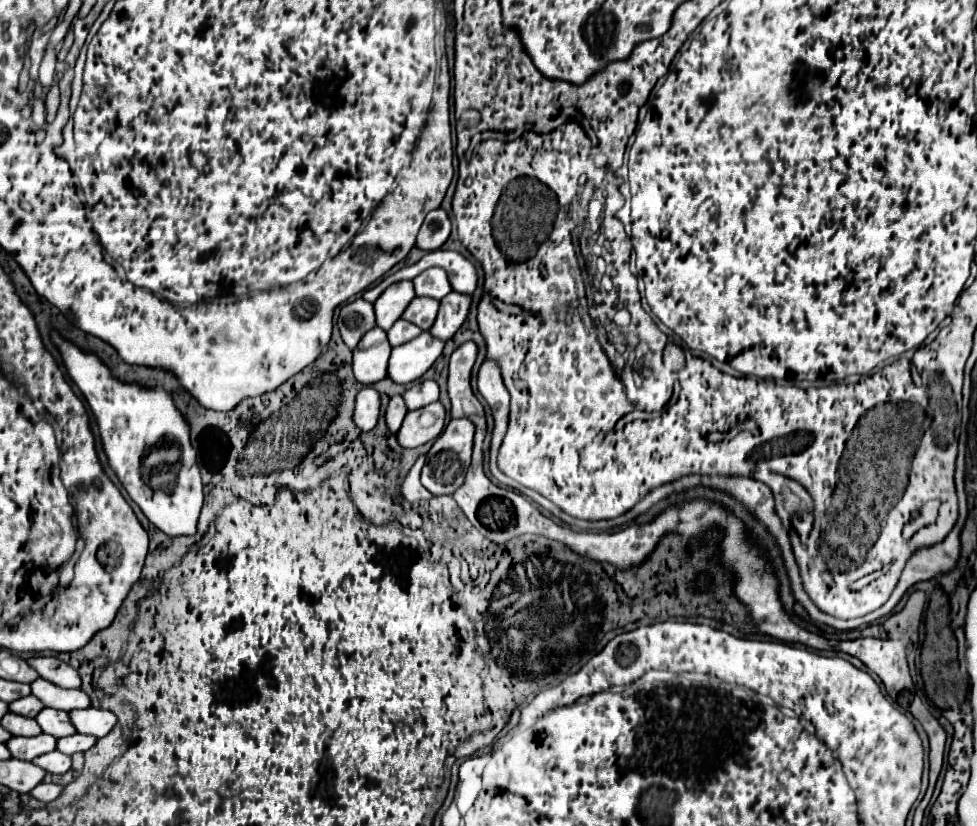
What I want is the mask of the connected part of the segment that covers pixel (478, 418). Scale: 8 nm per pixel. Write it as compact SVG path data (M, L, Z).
M468 341L460 345L450 357L448 393L452 399L452 417L468 417L476 429L486 429L486 415L482 403L472 393L470 377L478 357L478 345Z

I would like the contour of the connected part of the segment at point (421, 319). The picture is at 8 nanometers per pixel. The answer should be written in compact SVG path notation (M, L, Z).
M416 297L408 309L404 311L404 319L408 319L410 323L418 325L420 329L428 331L432 327L432 321L436 319L436 311L440 307L438 299L430 299L430 297Z

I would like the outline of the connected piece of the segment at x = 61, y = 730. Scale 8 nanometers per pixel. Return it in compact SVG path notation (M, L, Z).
M42 709L36 717L44 733L50 733L54 737L66 737L76 733L76 727L72 727L72 721L68 719L66 711L60 709Z

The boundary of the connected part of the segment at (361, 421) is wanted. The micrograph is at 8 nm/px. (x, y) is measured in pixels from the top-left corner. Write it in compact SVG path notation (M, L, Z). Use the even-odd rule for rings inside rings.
M374 387L360 389L356 397L356 409L354 409L354 423L362 431L370 431L376 427L380 415L380 393Z

